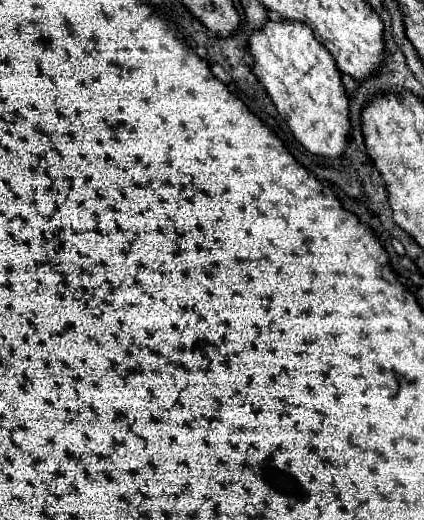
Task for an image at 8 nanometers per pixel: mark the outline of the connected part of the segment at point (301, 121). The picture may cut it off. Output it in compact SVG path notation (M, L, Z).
M270 20L260 32L250 36L250 54L254 56L254 74L270 94L278 114L290 126L294 138L312 154L340 158L350 138L350 100L332 54L314 38L312 30L306 24L292 20Z

